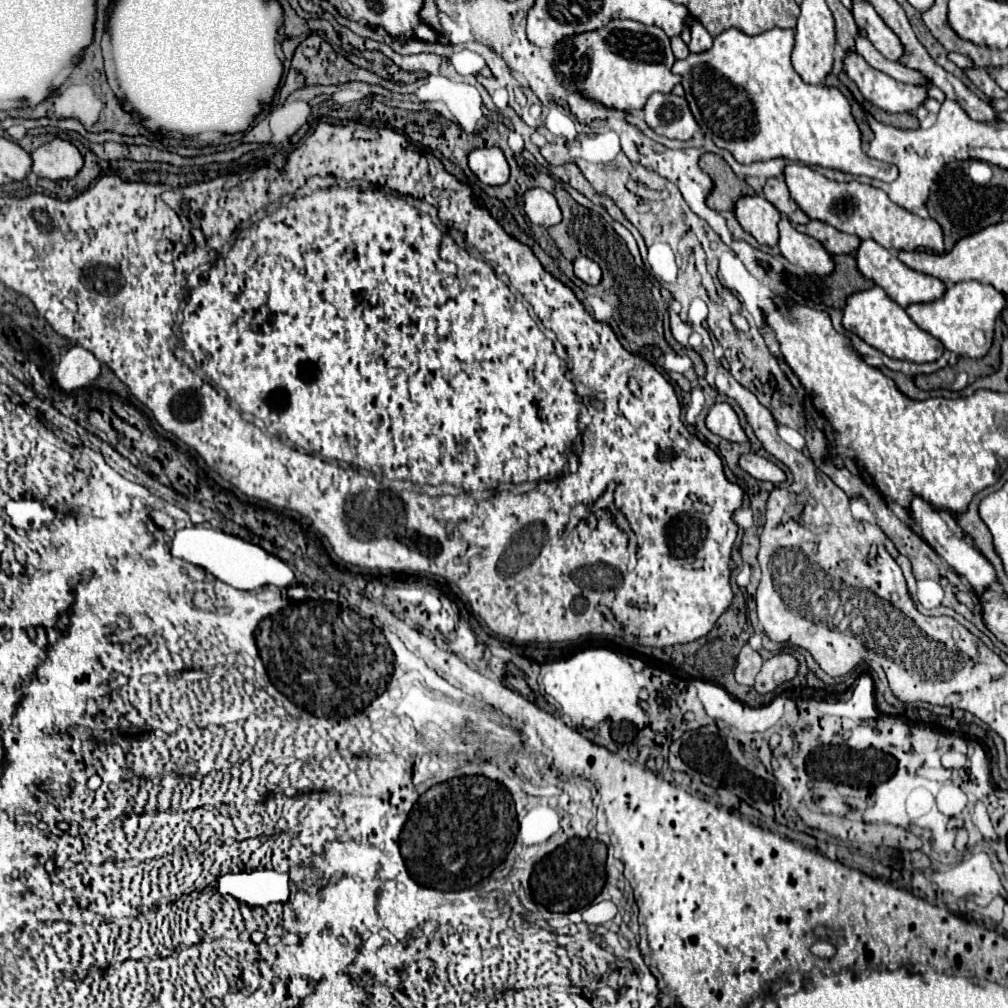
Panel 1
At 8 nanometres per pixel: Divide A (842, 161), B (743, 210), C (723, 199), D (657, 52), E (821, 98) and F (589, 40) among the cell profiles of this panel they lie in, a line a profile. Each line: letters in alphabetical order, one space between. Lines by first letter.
A E
B
C
D F

